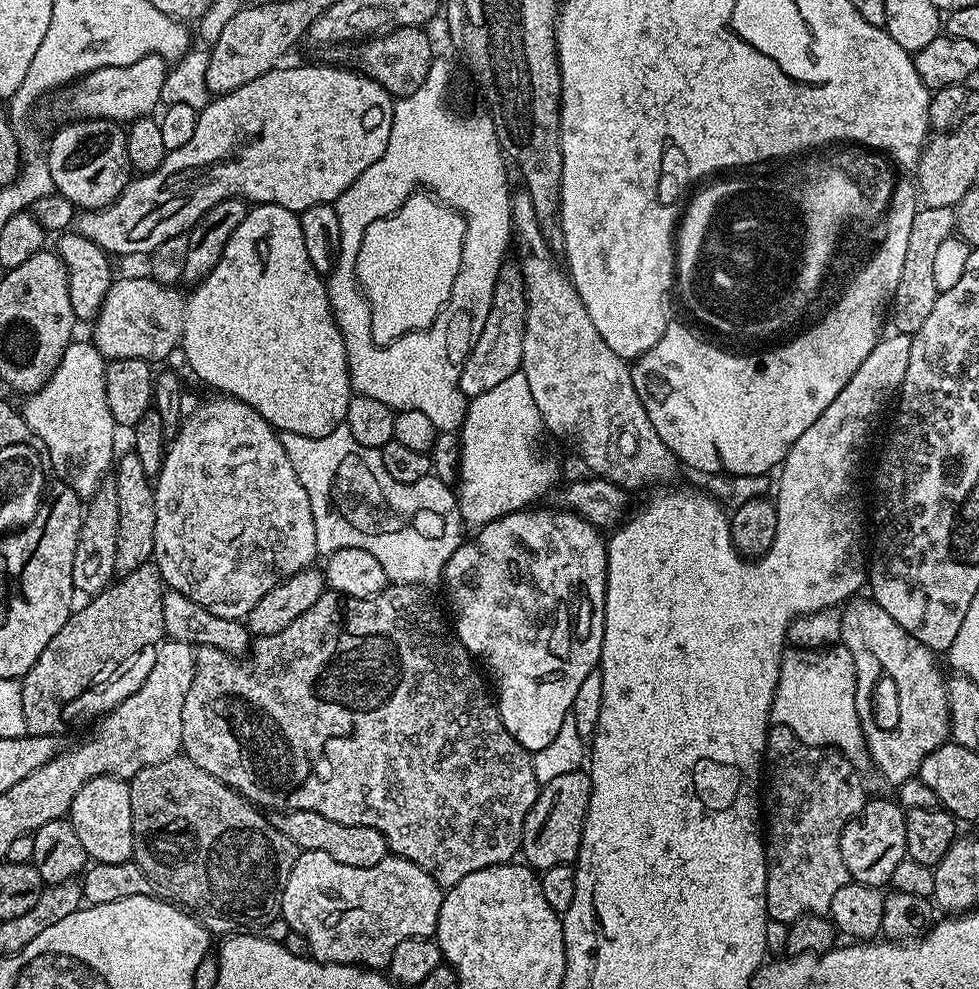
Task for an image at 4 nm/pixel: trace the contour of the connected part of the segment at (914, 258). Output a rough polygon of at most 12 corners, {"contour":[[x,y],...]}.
{"contour":[[950,208],[914,214],[890,324],[917,332],[940,297],[936,259],[956,231]]}

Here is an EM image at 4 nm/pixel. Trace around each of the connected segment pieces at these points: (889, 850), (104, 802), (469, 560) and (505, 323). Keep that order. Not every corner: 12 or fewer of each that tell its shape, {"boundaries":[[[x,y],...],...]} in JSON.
{"boundaries":[[[869,799],[842,830],[855,883],[883,889],[908,854],[905,809]],[[88,780],[70,809],[89,861],[132,859],[128,781]],[[574,512],[485,524],[442,588],[502,726],[558,735],[604,637]],[[515,263],[462,366],[460,393],[486,394],[521,371],[527,309]]]}

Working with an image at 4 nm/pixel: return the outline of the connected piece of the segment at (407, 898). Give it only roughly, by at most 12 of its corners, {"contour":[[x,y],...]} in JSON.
{"contour":[[301,851],[280,916],[325,964],[387,969],[435,937],[444,892],[414,862]]}

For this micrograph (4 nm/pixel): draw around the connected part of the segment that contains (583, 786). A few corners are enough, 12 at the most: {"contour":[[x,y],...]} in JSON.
{"contour":[[584,770],[550,778],[526,814],[523,863],[575,861],[590,806]]}

